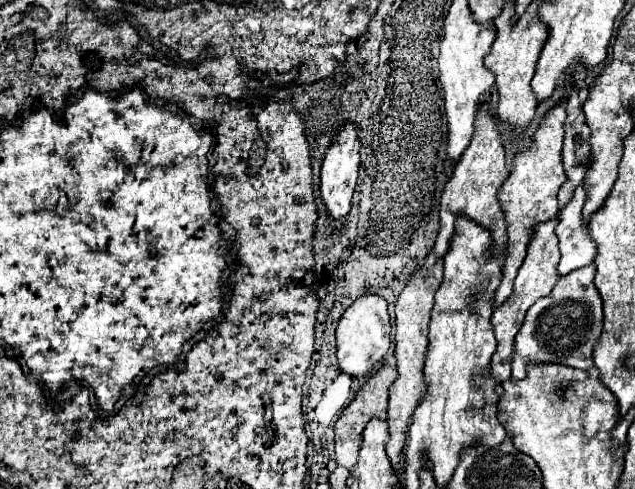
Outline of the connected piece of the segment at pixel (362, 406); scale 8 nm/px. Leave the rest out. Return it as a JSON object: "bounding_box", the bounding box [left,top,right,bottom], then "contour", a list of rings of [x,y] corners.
{"bounding_box":[334,367,396,471],"contour":[[[382,367],[376,375],[372,375],[358,391],[358,395],[354,397],[354,401],[342,411],[340,419],[336,421],[334,433],[336,433],[336,463],[340,467],[346,467],[348,471],[352,471],[356,467],[358,461],[358,451],[362,445],[362,431],[366,429],[368,421],[372,417],[376,419],[386,419],[386,405],[388,405],[388,389],[396,379],[396,367]]]}

